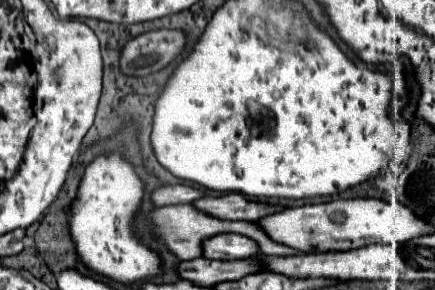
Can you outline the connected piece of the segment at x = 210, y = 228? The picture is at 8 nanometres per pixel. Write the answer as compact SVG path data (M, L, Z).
M166 205L160 207L152 213L152 221L156 225L156 233L158 237L168 245L168 249L182 261L188 259L196 259L202 257L202 243L214 235L220 233L238 233L238 235L246 235L250 239L254 239L260 245L260 251L264 251L264 255L276 255L276 257L288 257L288 255L298 255L300 251L292 251L292 247L284 247L280 243L272 243L272 239L268 239L268 235L264 235L260 231L260 227L256 227L256 221L226 221L226 219L216 219L204 211L198 211L194 205Z

